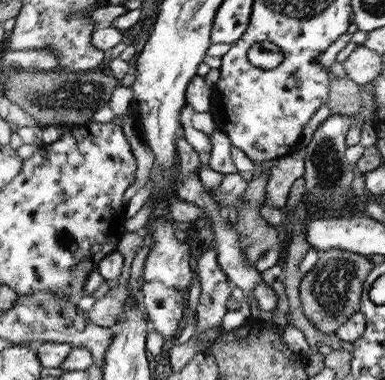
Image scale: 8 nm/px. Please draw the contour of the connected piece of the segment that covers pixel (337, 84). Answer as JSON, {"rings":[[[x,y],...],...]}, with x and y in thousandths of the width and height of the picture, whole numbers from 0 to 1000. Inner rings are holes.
{"rings":[[[868,203],[857,221],[857,258],[849,263],[860,300],[919,308],[930,303],[938,282],[940,229],[906,208]]]}

